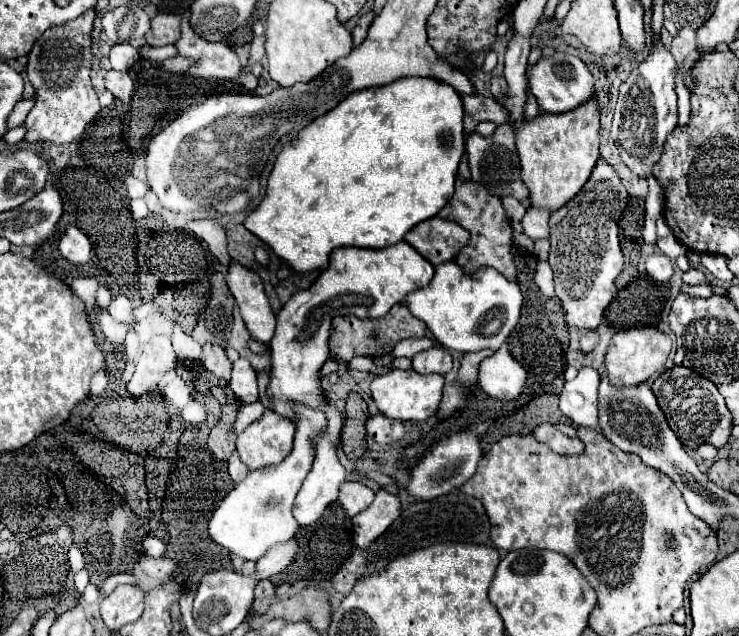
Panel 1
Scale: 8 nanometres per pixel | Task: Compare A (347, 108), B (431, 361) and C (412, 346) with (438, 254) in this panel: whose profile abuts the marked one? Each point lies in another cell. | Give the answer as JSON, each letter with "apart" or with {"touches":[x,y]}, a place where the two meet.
{"A":{"touches":[417,224]},"B":"apart","C":"apart"}

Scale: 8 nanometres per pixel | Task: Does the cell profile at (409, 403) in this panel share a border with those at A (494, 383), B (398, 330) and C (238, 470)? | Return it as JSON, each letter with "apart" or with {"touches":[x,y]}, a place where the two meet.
{"A":"apart","B":"apart","C":"apart"}

